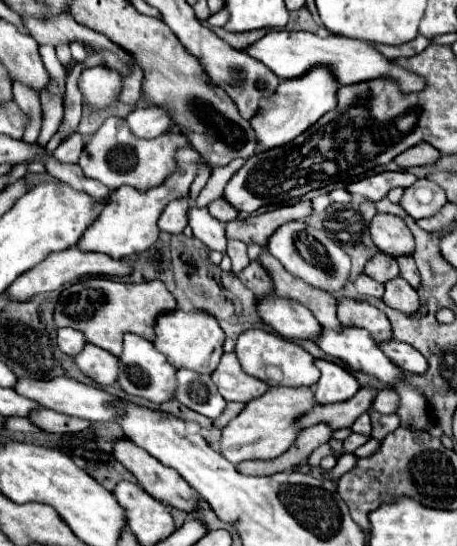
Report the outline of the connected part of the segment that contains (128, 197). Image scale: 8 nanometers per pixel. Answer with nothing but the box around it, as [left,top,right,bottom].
[74,149,200,261]

